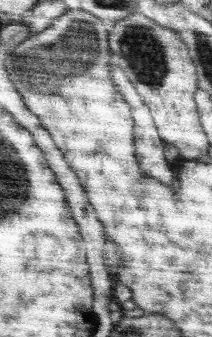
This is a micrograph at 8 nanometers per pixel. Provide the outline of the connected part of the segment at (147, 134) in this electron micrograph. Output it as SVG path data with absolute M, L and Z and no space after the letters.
M111 67L115 71L115 83L119 83L119 91L127 95L127 103L135 107L135 135L139 135L139 149L137 159L143 171L153 179L159 179L161 183L167 184L173 181L175 171L173 167L177 164L170 164L163 155L164 141L157 133L155 122L149 115L149 109L143 105L141 97L137 95L135 87L127 81L125 73L119 67Z

